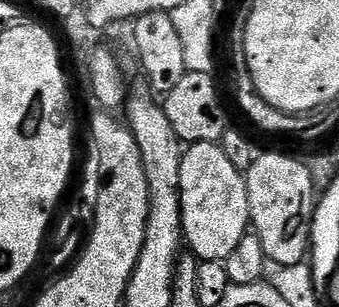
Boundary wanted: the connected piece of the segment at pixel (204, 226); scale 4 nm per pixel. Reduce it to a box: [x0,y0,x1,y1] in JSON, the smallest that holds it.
[182,143,250,260]

